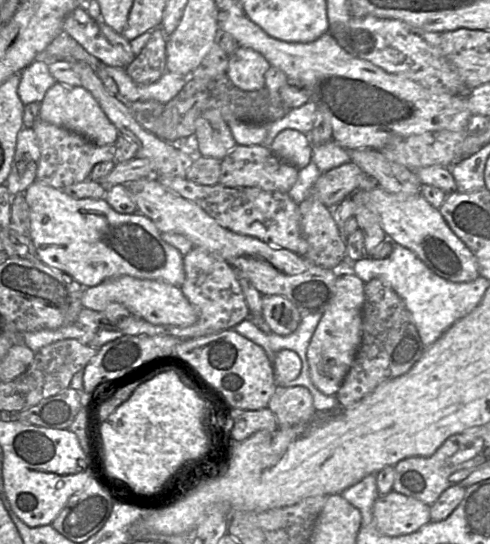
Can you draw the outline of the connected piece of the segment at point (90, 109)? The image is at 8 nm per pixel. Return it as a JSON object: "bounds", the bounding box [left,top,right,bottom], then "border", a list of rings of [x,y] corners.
{"bounds":[39,82,119,146],"border":[[[56,82],[46,92],[40,104],[39,119],[79,134],[97,146],[114,144],[119,136],[118,129],[105,115],[96,99],[82,86]]]}

